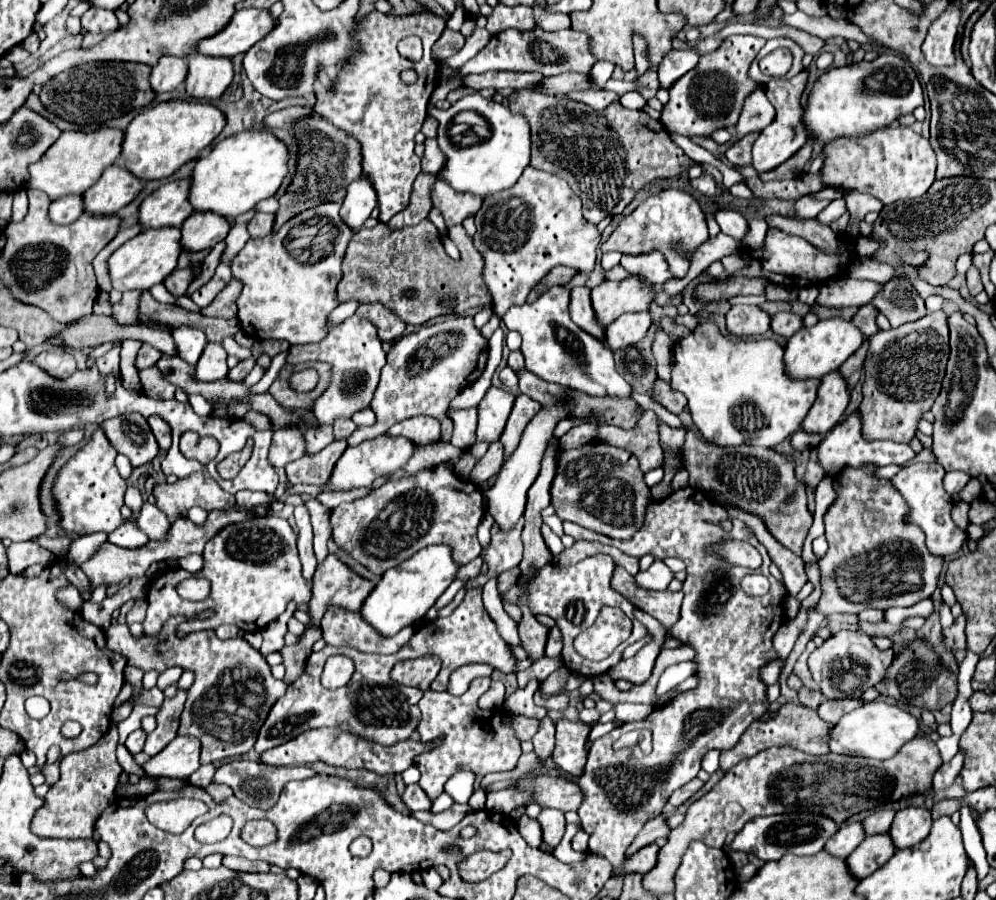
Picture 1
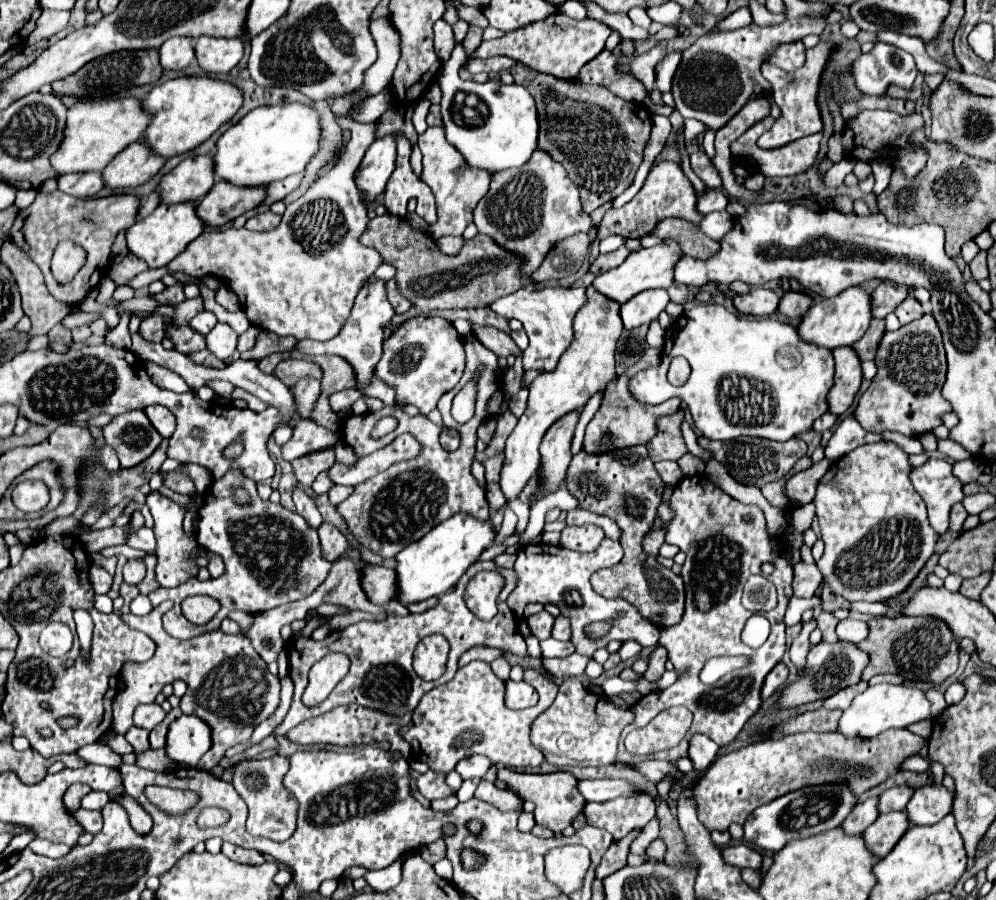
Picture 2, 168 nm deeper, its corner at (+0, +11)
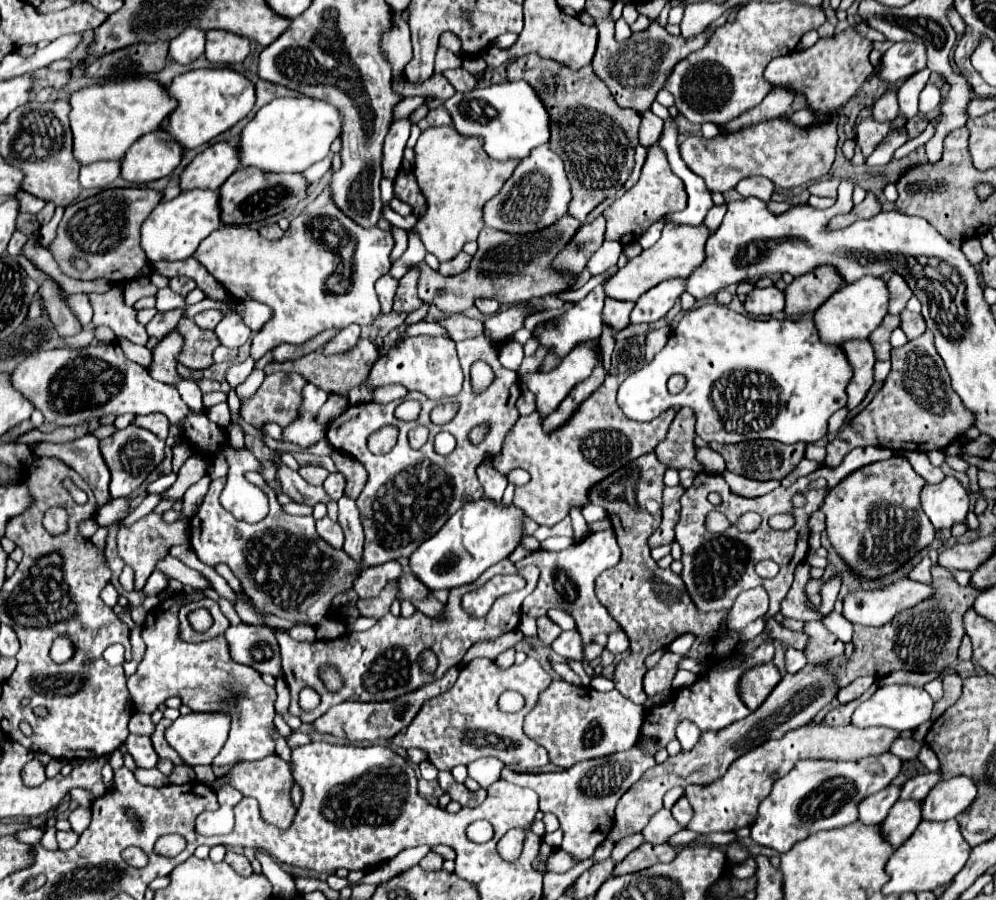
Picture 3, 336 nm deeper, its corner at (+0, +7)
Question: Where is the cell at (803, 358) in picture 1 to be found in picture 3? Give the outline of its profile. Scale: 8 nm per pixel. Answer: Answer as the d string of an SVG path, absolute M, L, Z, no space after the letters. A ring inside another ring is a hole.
M865 276L853 284L837 290L821 308L815 312L815 326L819 330L821 340L827 344L843 344L851 338L867 338L887 316L889 306L889 290L885 278Z

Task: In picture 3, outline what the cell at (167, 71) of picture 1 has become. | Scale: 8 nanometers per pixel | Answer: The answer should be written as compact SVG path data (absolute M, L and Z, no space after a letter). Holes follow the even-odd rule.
M185 28L177 38L171 40L169 58L179 64L189 64L205 52L205 30Z

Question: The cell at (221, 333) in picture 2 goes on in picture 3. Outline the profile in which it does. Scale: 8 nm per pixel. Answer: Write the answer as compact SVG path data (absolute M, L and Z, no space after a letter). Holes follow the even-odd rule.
M235 310L225 314L225 318L217 324L215 332L217 332L221 344L227 346L227 348L239 348L251 336L251 330L249 330L249 326L245 326L243 316L239 312L235 312Z

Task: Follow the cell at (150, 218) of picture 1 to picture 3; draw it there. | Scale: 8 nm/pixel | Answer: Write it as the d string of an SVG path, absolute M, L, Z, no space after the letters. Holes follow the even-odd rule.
M221 140L195 156L195 160L183 170L179 186L181 190L219 190L219 186L239 168L239 164L241 160L237 146L231 146L227 140Z

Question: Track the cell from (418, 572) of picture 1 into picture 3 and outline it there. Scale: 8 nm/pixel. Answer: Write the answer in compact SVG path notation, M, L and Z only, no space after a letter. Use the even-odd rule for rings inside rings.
M489 498L471 500L465 508L457 510L451 520L445 522L445 528L437 536L429 538L417 552L411 556L411 570L415 576L431 590L451 590L455 586L465 586L475 582L489 566L507 558L525 536L525 512L517 506L505 506Z

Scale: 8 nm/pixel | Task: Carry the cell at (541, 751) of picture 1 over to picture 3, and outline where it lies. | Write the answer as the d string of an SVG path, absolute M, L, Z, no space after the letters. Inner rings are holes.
M475 658L461 668L453 688L423 704L415 720L393 738L393 744L401 748L417 746L427 750L429 762L433 762L437 770L453 770L457 764L469 764L481 756L495 756L517 770L541 768L549 762L547 752L529 736L525 736L523 718L529 714L529 708L537 704L539 692L543 692L549 684L551 676L537 660L525 660L523 664L513 664L511 668L503 670L493 660ZM505 690L515 690L525 698L525 706L519 712L499 710L497 700ZM453 714L465 716L463 730L451 726L449 718Z

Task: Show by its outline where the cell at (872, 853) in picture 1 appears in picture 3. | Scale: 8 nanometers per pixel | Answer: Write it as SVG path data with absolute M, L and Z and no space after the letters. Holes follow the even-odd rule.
M897 800L883 820L883 836L893 848L899 848L921 822L921 802L917 800Z

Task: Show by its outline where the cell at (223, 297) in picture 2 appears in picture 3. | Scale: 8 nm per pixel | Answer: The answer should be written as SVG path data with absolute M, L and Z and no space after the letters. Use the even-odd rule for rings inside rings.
M109 188L95 196L89 196L81 202L67 206L63 220L59 224L59 230L57 230L57 238L51 246L51 252L53 252L55 260L59 262L61 270L71 278L79 278L79 280L107 278L107 280L111 280L111 284L125 284L125 282L131 282L137 278L151 278L153 272L157 272L165 278L189 276L197 282L197 286L209 298L225 300L227 290L221 288L221 284L217 284L217 280L213 280L213 276L209 276L209 272L203 268L203 264L199 264L193 256L183 262L153 264L147 260L147 256L139 244L139 238L141 238L139 230L141 230L143 220L151 214L151 210L161 200L163 200L161 192L151 190L151 188ZM75 258L85 260L89 264L87 270L79 272L77 268L73 268Z

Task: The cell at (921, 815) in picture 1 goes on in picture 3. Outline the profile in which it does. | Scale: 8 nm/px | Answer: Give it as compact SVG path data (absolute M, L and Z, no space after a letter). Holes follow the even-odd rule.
M955 776L951 780L941 780L923 800L925 820L949 820L965 812L977 798L977 786L967 776Z

